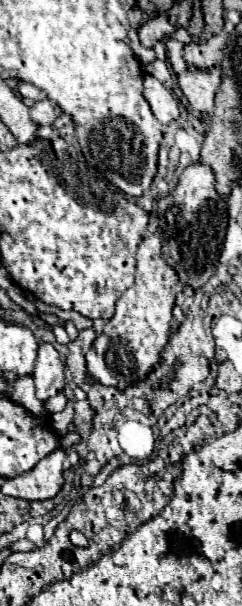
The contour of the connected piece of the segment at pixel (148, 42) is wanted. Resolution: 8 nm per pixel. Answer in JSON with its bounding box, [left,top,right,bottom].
[138,16,174,48]

